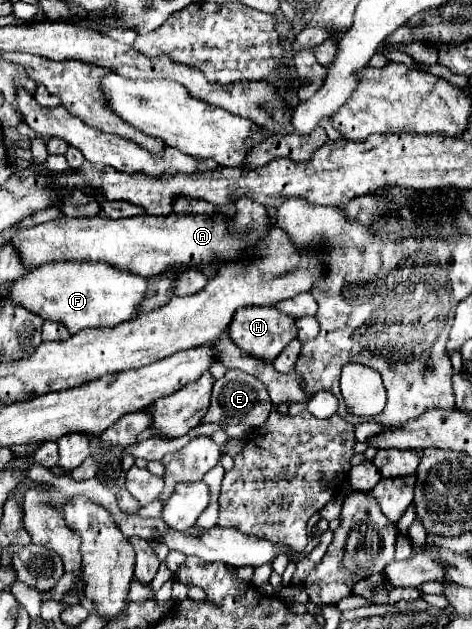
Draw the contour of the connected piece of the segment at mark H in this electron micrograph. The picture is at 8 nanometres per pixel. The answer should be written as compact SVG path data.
M263 305L263 307L243 307L239 311L235 311L235 319L229 325L229 337L233 339L233 343L237 347L241 347L243 351L255 355L257 359L271 363L281 351L283 347L297 337L297 325L295 325L295 317L281 313L275 305Z

